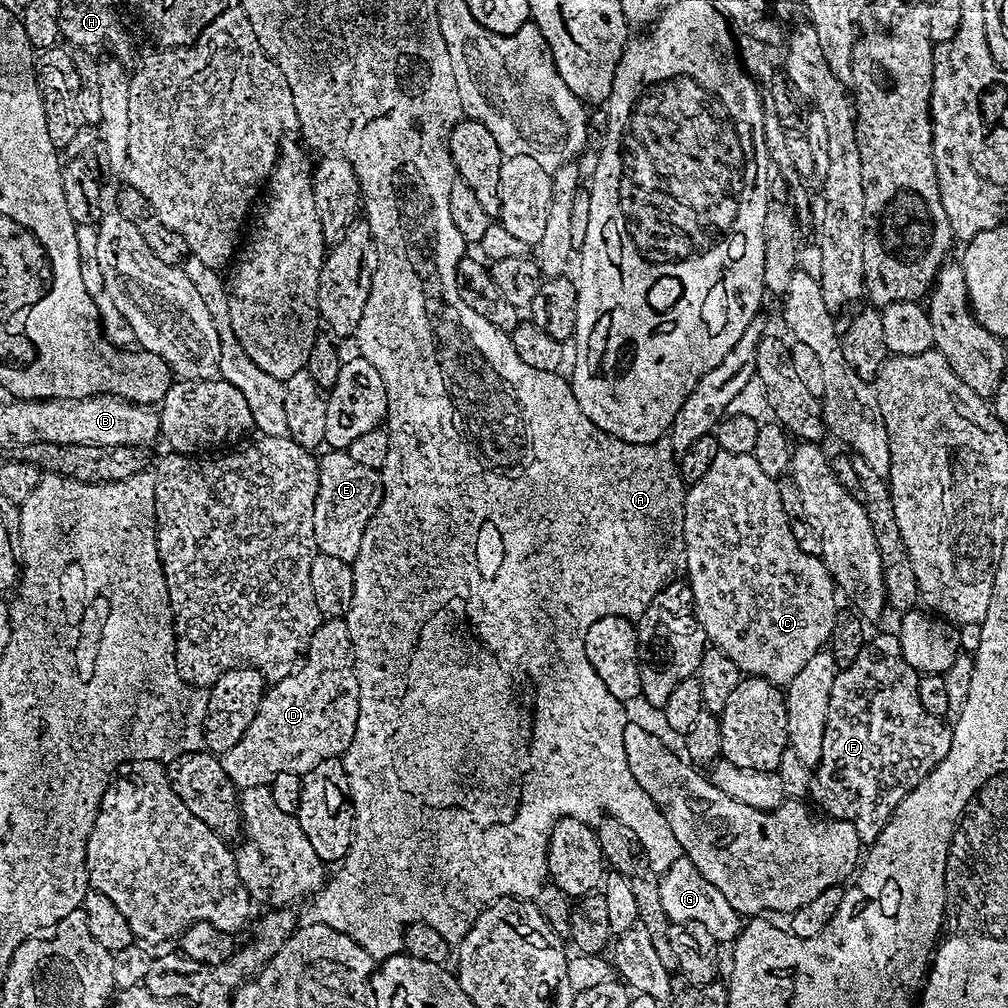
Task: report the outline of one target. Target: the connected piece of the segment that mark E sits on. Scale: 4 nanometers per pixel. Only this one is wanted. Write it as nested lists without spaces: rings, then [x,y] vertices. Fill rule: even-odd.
[[[328,450],[325,456],[319,457],[320,473],[318,474],[318,494],[314,502],[314,538],[319,551],[331,554],[334,558],[342,558],[349,562],[356,560],[362,546],[362,534],[368,529],[372,517],[380,509],[384,501],[384,482],[381,473],[370,466],[362,466],[354,462],[346,450]]]

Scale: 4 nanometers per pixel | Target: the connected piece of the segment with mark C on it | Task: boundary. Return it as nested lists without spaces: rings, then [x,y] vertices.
[[[720,452],[718,458],[702,474],[702,478],[697,484],[691,485],[684,493],[684,559],[683,567],[688,567],[688,576],[686,583],[692,587],[692,602],[696,614],[696,621],[702,626],[702,630],[708,636],[708,644],[722,650],[728,658],[733,659],[734,666],[738,666],[741,673],[748,676],[761,676],[763,680],[768,680],[777,686],[786,686],[829,643],[831,631],[834,630],[835,616],[838,609],[836,596],[838,589],[828,572],[828,567],[824,565],[823,559],[818,556],[806,554],[798,546],[794,534],[788,525],[788,515],[782,510],[782,498],[778,494],[776,480],[767,476],[758,466],[756,459],[750,454],[730,454],[729,452]]]

